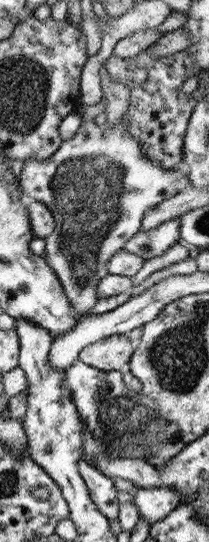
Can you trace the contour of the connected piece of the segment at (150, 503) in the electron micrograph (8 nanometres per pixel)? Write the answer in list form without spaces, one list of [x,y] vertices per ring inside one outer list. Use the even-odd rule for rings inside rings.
[[[143,488],[138,490],[132,498],[138,516],[148,525],[156,524],[165,518],[179,502],[177,488]]]

